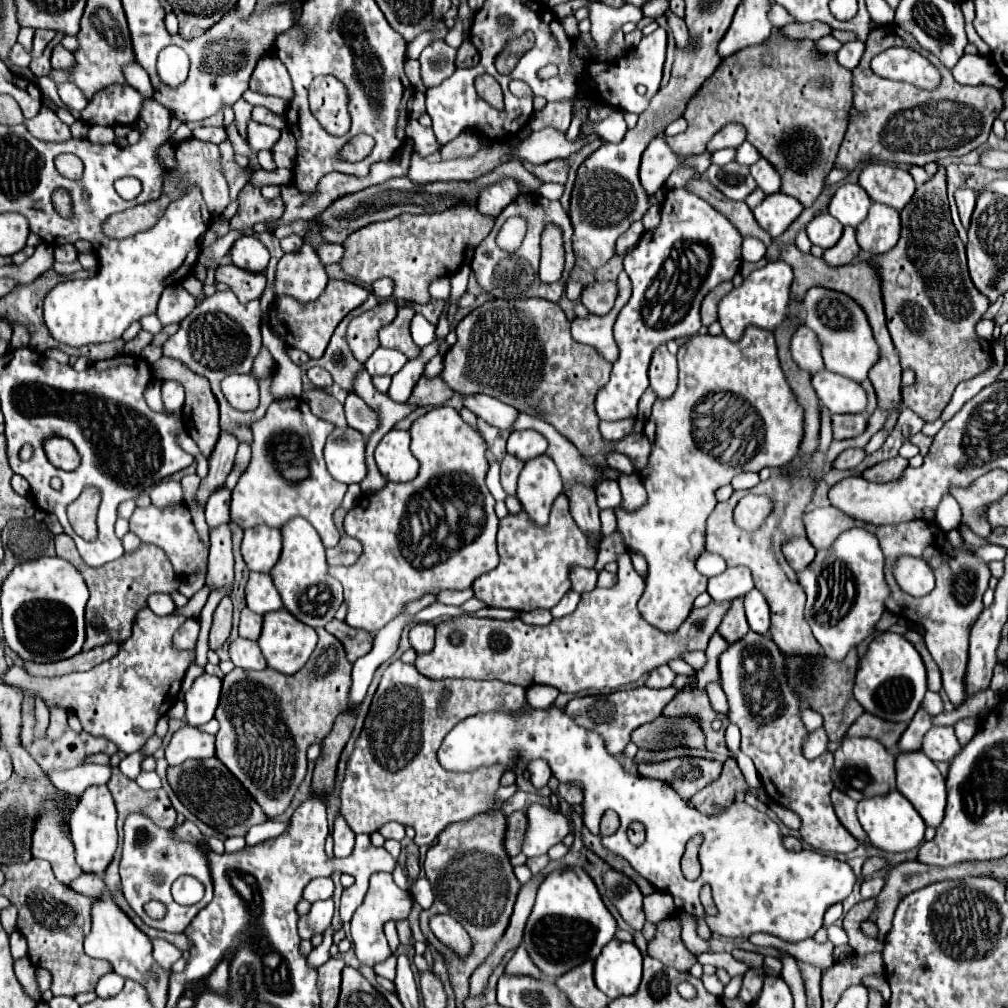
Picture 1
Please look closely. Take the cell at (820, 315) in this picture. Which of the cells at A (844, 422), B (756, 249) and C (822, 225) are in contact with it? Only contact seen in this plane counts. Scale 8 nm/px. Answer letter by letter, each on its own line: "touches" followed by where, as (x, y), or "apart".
A: apart
B: apart
C: apart

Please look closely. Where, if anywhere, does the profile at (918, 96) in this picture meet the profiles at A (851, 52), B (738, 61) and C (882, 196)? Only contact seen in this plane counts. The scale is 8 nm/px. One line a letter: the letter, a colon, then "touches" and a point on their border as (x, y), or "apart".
A: touches (861, 56)
B: touches (841, 143)
C: touches (886, 163)

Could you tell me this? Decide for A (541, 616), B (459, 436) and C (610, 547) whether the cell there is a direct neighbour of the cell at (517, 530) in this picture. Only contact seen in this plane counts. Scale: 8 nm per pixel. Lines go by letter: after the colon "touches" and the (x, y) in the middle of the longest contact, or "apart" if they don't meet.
A: touches (535, 608)
B: touches (497, 553)
C: touches (597, 556)

